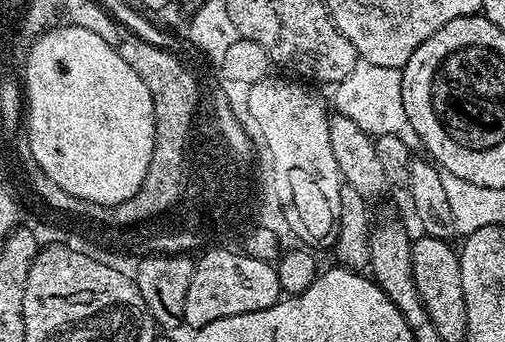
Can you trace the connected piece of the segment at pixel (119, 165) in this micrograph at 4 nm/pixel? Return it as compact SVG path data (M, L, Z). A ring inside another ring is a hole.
M51 26L50 29L34 38L29 43L25 54L24 65L24 134L25 141L29 142L32 154L38 154L38 162L46 165L44 172L64 192L76 196L80 200L88 200L92 204L101 206L115 206L132 196L144 184L144 176L148 172L148 164L152 160L154 151L154 105L152 104L152 92L148 92L148 87L144 85L144 80L128 68L120 60L120 56L115 54L110 46L104 44L96 36L96 32L88 32L88 28L79 26Z

